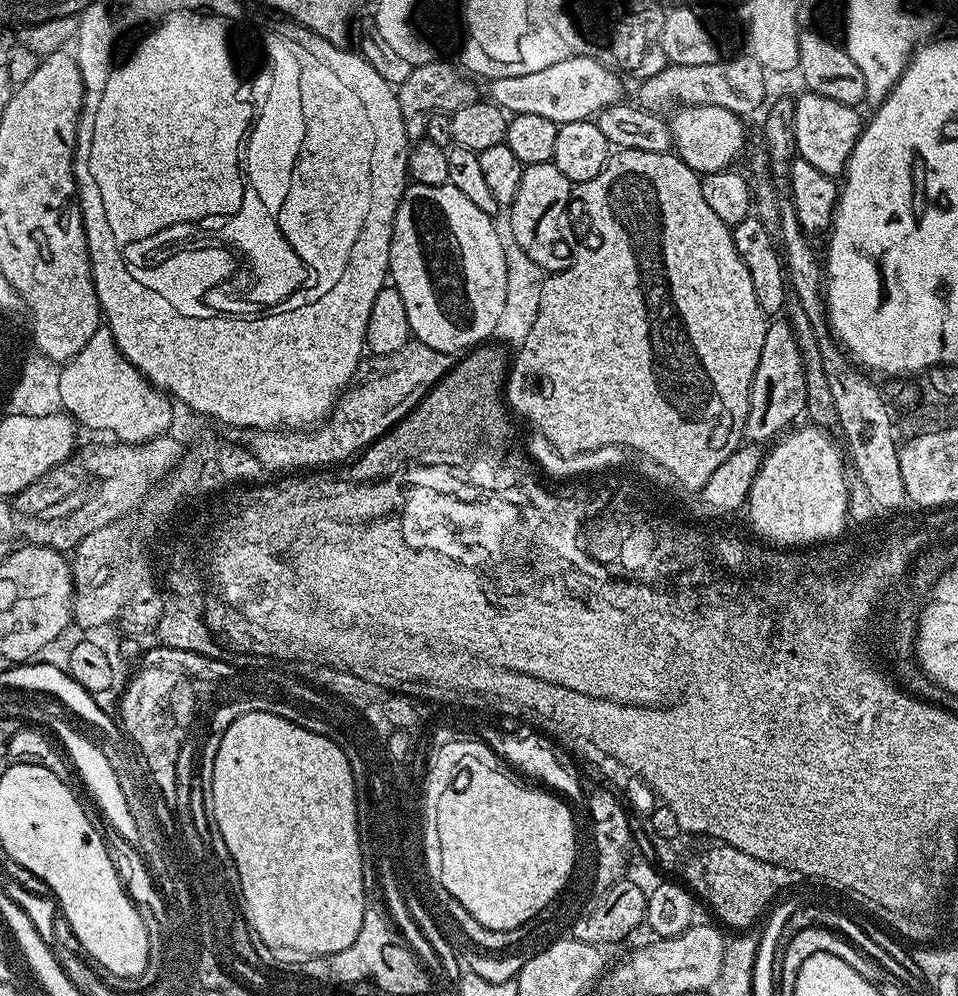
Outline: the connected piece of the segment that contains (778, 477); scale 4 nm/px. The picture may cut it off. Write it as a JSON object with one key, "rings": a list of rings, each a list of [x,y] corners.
{"rings":[[[815,426],[800,427],[793,427],[787,434],[781,435],[769,447],[773,448],[767,449],[761,468],[750,486],[746,503],[748,524],[752,527],[753,534],[769,540],[772,544],[781,544],[784,548],[804,548],[807,544],[820,546],[824,544],[823,540],[839,541],[844,536],[842,535],[844,527],[850,524],[848,515],[850,472],[848,468],[844,469],[846,456],[841,445],[839,443],[836,445],[832,441],[833,433],[829,429]]]}

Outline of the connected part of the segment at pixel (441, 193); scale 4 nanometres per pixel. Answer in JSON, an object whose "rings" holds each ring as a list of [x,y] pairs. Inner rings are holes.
{"rings":[[[409,183],[405,188],[392,227],[388,275],[391,287],[402,294],[412,336],[439,352],[460,354],[487,341],[494,333],[506,305],[508,268],[498,242],[493,217],[488,216],[453,184],[426,186]]]}

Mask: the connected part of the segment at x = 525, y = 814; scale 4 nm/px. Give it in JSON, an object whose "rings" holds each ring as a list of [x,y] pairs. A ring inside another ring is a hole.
{"rings":[[[468,764],[468,768],[464,768],[464,772],[460,772],[460,780],[456,780],[456,784],[452,784],[452,792],[448,792],[448,796],[440,799],[440,845],[444,847],[444,880],[442,885],[445,886],[445,893],[452,895],[452,900],[460,904],[470,912],[482,924],[492,931],[504,931],[511,928],[521,928],[541,915],[545,910],[544,907],[555,898],[560,892],[560,887],[567,886],[567,880],[572,874],[568,868],[572,868],[576,864],[576,824],[572,820],[568,820],[568,808],[564,804],[560,804],[561,797],[556,794],[547,794],[543,796],[538,789],[532,788],[527,783],[522,785],[518,790],[516,784],[508,783],[504,780],[504,776],[495,775],[488,772],[488,768],[484,764]]]}

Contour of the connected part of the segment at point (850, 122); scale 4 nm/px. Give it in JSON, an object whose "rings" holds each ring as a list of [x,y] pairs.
{"rings":[[[809,90],[802,91],[800,97],[795,97],[795,108],[793,110],[793,137],[796,140],[796,152],[799,159],[810,162],[810,166],[818,166],[822,174],[833,178],[840,178],[844,175],[845,168],[848,167],[848,159],[854,150],[854,146],[860,137],[862,127],[862,116],[860,116],[855,107],[843,105],[842,102],[836,102],[832,98],[823,97],[822,94],[814,93]]]}

